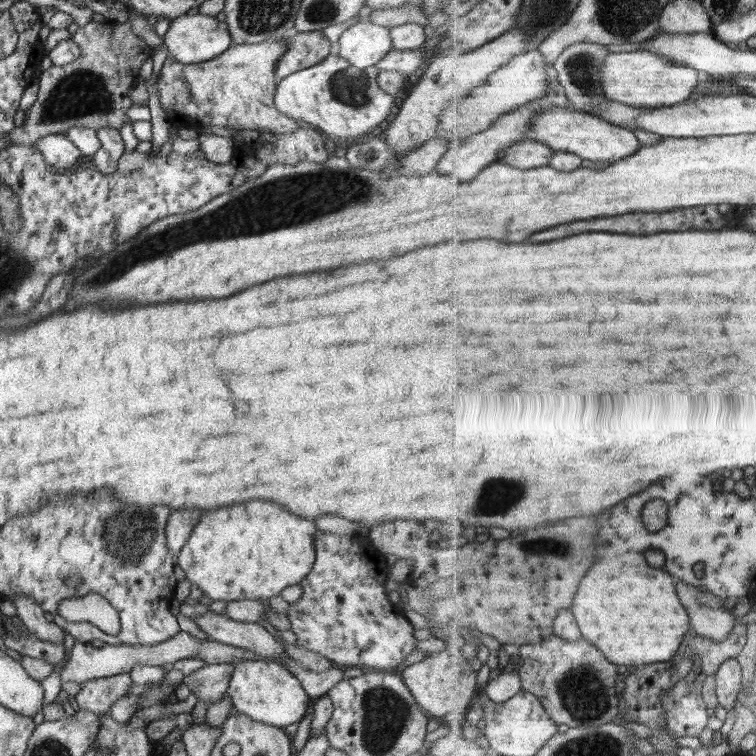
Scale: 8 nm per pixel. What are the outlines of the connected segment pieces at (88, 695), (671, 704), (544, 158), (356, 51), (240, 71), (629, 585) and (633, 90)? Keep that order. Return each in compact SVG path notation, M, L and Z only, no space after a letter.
M130 674L94 678L81 683L80 692L74 696L82 711L94 714L110 712L112 705L120 700L132 686Z
M698 666L663 698L668 710L668 726L679 737L705 739L709 735L712 716L704 700L706 678L708 674L704 674L704 670Z
M528 137L522 142L507 148L500 160L518 166L524 170L548 166L552 162L557 150L549 144Z
M364 18L343 31L337 43L338 55L361 69L376 66L393 49L389 29Z
M283 37L268 42L230 46L216 58L196 64L183 65L168 56L156 80L162 110L170 110L178 117L192 118L204 127L212 125L235 130L258 130L261 134L299 130L296 120L282 114L274 102L278 83L276 63L284 54L286 43Z
M628 552L612 562L596 564L582 582L574 611L586 638L600 646L616 664L638 666L654 660L672 661L693 626L693 618L678 594L678 578L650 566L642 552Z
M644 48L612 53L602 67L602 76L604 89L612 101L641 107L679 105L688 100L695 93L696 86L700 86L708 77L702 70Z

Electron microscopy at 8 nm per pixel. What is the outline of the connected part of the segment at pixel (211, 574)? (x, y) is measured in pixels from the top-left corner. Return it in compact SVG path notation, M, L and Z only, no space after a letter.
M250 500L210 510L176 557L186 579L213 600L270 599L288 586L301 584L312 570L316 533L313 520L294 516L270 500Z

